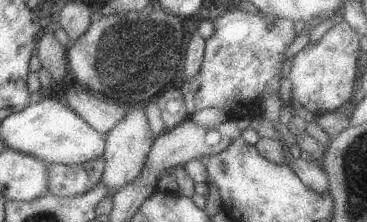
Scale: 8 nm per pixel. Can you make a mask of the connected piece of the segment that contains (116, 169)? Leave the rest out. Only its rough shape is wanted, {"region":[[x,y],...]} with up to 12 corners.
{"region":[[146,108],[107,140],[102,182],[114,195],[138,178],[155,142]]}

